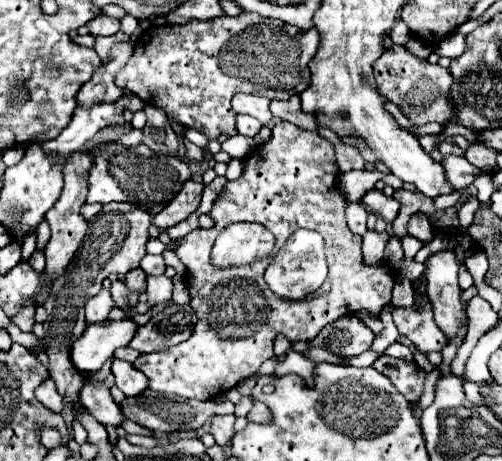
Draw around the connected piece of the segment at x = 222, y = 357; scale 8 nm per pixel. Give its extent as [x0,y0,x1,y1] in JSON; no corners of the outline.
[133,122,395,400]

